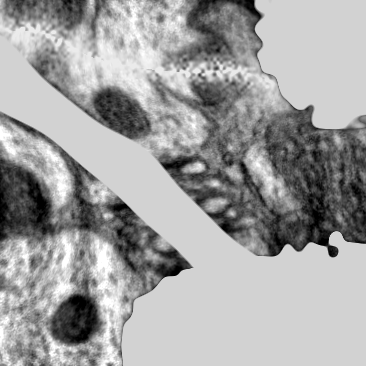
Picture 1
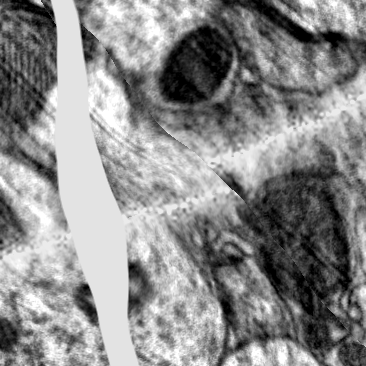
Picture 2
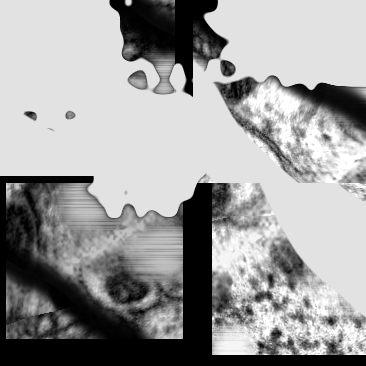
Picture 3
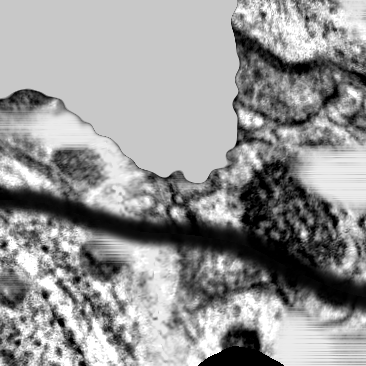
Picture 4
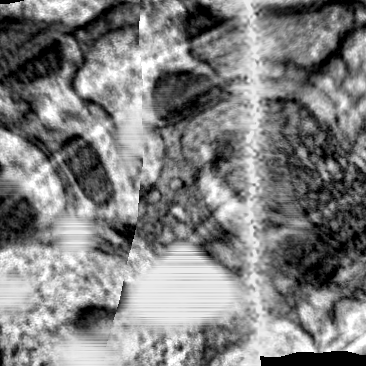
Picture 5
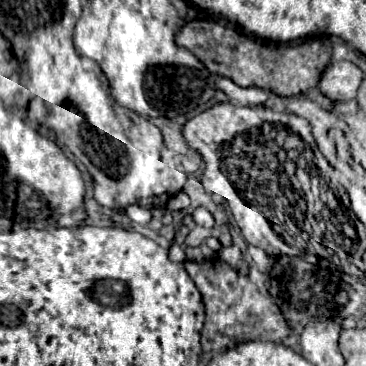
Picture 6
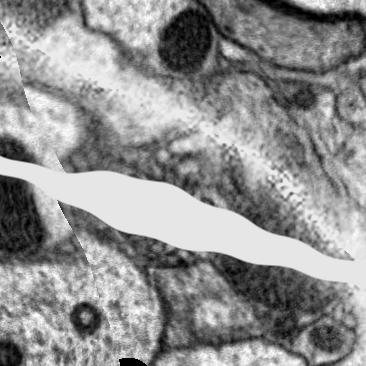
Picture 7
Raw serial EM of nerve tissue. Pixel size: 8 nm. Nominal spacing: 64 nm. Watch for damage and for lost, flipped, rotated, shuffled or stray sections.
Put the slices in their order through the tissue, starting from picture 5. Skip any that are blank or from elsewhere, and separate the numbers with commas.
5, 6, 1, 4, 7, 2, 3

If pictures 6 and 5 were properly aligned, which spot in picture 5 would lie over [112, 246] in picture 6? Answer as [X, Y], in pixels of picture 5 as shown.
[94, 269]

